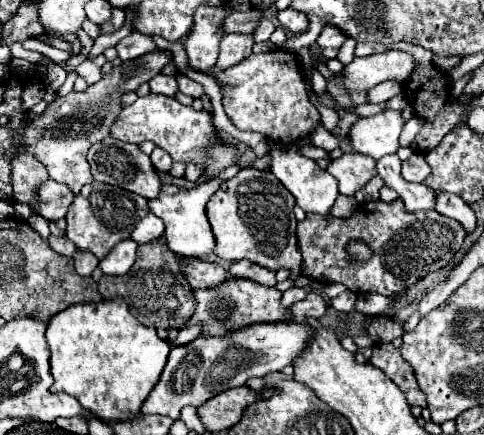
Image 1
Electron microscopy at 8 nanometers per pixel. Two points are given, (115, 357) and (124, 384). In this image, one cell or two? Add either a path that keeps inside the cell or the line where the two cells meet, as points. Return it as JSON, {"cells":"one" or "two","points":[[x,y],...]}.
{"cells":"one","points":[[123,371]]}

